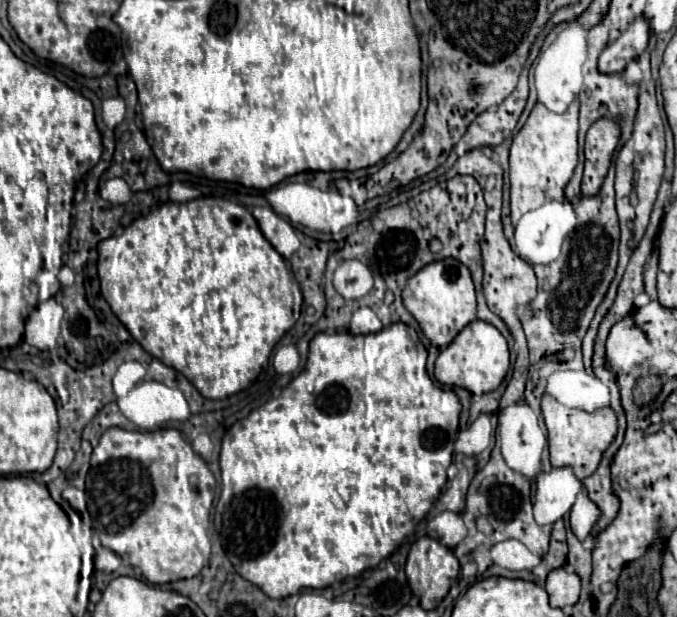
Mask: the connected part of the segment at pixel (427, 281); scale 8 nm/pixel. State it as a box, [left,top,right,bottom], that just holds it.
[402,258,476,350]

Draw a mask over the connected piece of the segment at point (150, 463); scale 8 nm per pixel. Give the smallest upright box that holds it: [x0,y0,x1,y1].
[86,428,214,584]

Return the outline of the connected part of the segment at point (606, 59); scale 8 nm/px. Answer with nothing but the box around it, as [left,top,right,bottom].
[598,18,650,74]

